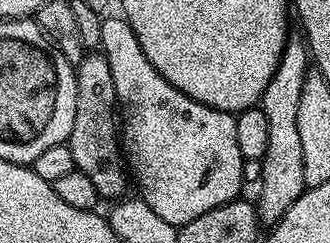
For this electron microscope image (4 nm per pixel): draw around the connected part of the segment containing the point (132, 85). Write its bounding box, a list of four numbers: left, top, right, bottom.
[99,16,244,227]

